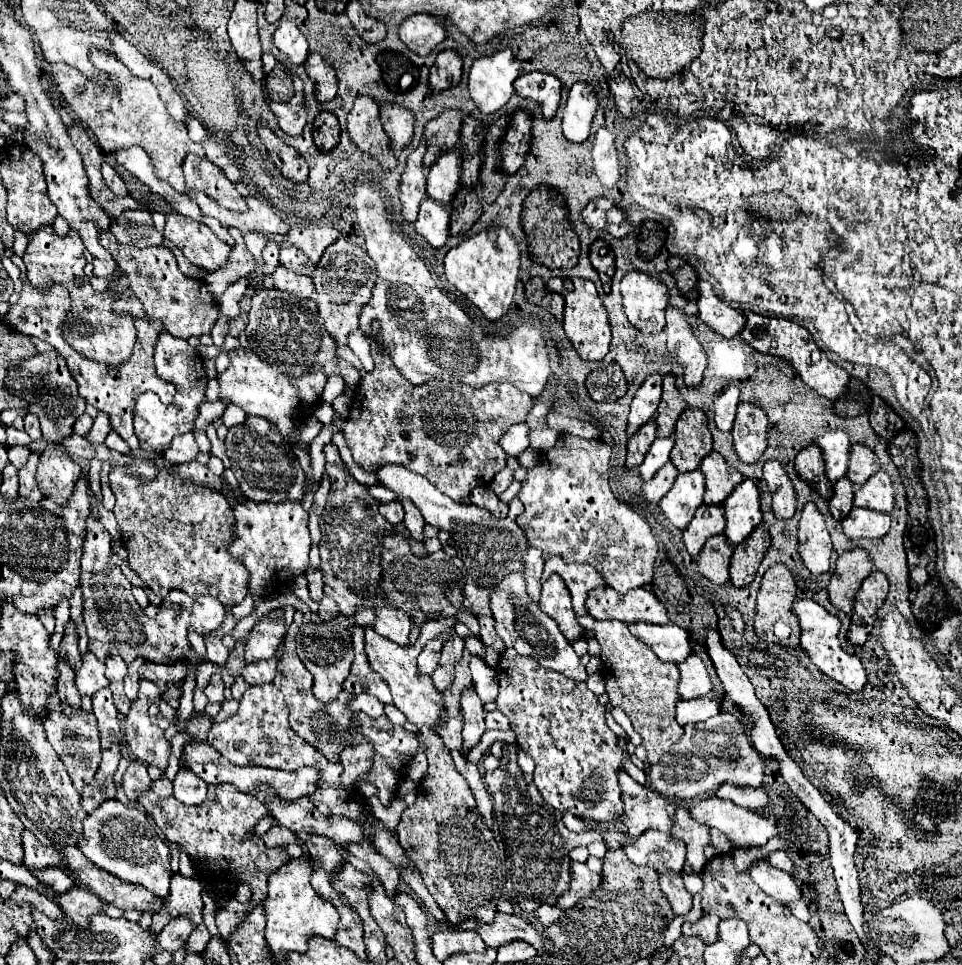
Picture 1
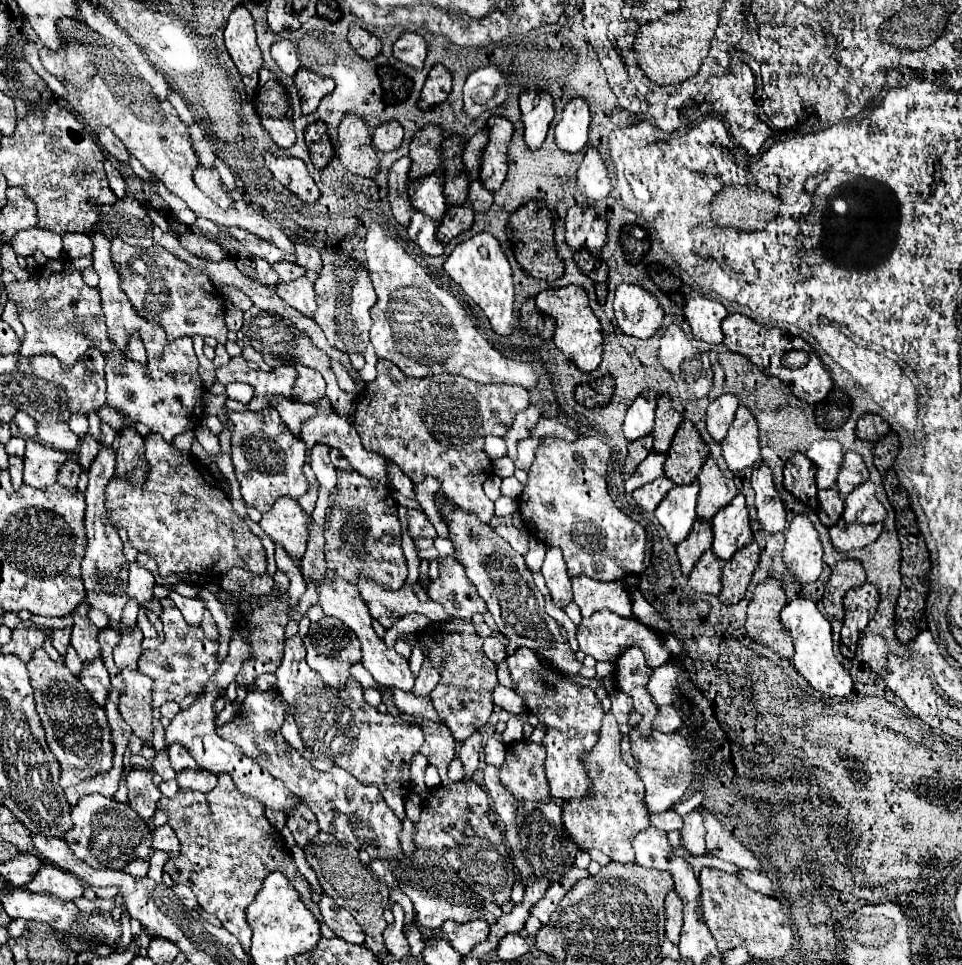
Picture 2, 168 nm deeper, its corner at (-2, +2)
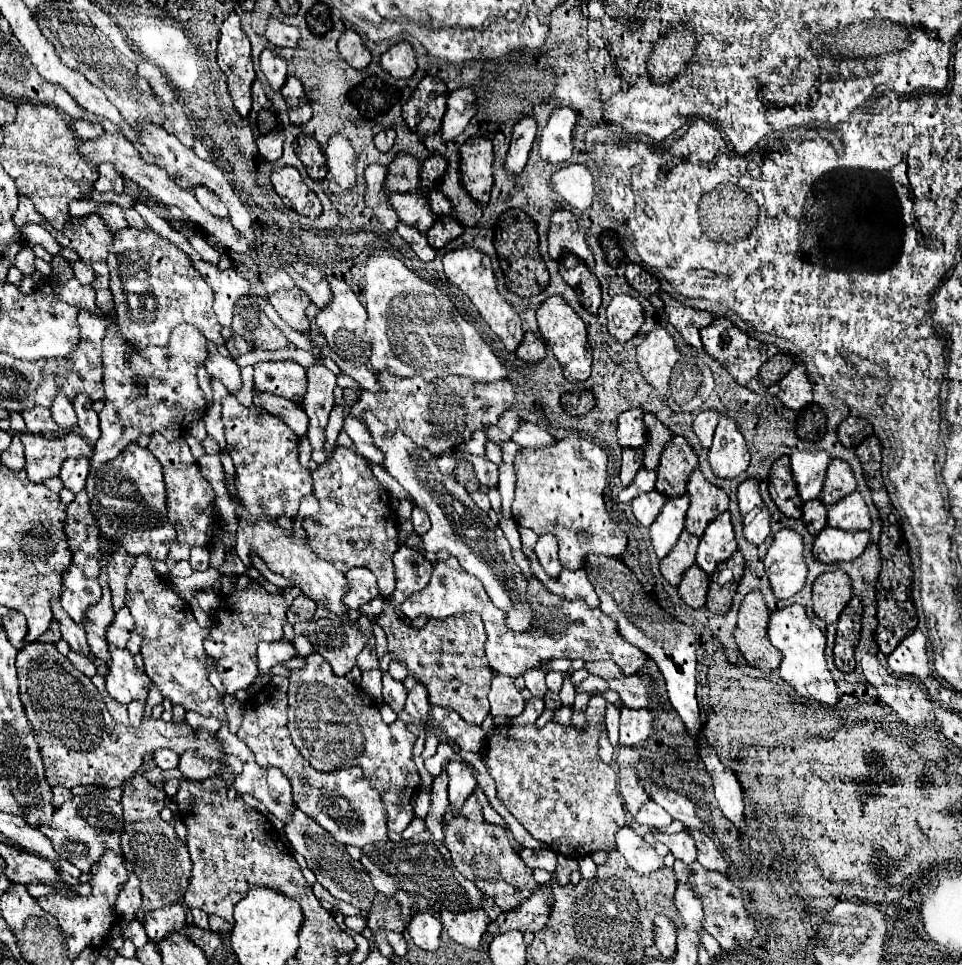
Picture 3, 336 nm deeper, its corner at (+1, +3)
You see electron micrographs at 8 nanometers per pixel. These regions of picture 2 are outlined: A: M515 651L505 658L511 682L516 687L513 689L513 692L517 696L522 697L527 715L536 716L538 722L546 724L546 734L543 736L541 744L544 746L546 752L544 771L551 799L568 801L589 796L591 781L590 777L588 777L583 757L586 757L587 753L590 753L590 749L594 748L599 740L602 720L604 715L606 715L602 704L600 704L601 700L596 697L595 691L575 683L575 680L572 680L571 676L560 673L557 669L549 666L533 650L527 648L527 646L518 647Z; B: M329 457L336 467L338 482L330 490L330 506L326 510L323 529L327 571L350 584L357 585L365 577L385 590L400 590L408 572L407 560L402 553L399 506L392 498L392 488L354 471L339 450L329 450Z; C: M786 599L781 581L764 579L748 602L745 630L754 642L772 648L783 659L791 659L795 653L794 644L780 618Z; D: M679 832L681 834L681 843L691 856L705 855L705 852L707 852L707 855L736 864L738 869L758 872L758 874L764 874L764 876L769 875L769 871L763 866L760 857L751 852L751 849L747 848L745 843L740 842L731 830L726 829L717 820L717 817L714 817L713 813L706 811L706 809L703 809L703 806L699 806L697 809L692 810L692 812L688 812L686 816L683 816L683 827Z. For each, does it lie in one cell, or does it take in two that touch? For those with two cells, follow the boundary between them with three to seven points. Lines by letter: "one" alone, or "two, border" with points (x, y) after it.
A: one
B: one
C: one
D: two, border (697, 810), (703, 816), (705, 830), (704, 849), (706, 851)

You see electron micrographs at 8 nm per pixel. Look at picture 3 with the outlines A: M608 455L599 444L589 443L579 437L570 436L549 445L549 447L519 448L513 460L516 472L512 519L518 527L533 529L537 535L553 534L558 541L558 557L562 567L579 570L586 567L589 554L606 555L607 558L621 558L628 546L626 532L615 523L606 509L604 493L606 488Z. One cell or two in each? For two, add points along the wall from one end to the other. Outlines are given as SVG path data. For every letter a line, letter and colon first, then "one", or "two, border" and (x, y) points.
A: one

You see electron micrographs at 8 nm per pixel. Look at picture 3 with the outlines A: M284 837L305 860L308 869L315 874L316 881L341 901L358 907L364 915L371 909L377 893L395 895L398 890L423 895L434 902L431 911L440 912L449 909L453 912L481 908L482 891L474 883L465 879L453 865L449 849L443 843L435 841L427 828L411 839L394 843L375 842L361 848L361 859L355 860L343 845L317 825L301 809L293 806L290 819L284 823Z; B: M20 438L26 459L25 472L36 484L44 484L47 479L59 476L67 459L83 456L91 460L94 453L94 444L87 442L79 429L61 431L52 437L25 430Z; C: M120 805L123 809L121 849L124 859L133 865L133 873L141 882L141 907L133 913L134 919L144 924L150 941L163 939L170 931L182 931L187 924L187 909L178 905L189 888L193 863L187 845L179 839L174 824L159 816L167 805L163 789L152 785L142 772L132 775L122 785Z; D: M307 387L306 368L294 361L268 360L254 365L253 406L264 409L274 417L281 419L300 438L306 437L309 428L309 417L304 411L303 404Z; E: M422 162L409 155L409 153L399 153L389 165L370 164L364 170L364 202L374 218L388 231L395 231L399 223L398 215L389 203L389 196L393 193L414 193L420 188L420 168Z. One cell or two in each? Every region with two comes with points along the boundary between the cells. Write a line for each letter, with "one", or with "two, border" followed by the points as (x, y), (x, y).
A: two, border (360, 860), (372, 886), (377, 892)
B: one
C: two, border (177, 904), (151, 910), (145, 916), (144, 923)
D: two, border (254, 390), (266, 390), (277, 394), (303, 408)
E: two, border (386, 166), (383, 189), (388, 196)

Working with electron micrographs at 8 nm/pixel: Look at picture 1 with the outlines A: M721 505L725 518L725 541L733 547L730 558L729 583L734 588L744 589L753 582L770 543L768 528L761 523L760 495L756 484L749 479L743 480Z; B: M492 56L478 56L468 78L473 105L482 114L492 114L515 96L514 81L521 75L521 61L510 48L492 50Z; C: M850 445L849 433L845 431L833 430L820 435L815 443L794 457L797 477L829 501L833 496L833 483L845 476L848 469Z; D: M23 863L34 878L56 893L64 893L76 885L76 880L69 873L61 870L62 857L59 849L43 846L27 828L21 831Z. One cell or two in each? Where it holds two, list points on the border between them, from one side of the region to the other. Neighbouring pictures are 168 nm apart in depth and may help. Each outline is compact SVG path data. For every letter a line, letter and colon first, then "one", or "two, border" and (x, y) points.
A: two, border (761, 523), (742, 541), (732, 546)
B: one
C: two, border (815, 442), (824, 462), (824, 475), (832, 483)
D: two, border (58, 867), (46, 866), (29, 869)

